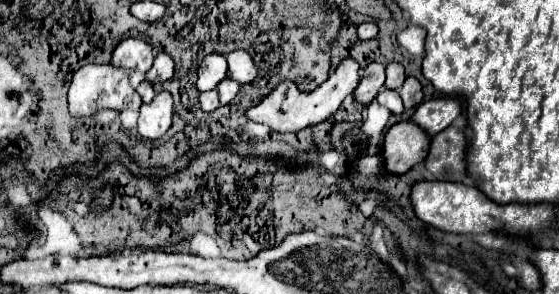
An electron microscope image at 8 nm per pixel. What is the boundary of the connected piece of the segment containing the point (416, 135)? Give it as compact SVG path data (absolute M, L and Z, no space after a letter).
M399 121L391 125L381 141L383 165L387 173L407 173L415 163L421 163L429 149L429 135L425 135L415 123Z

